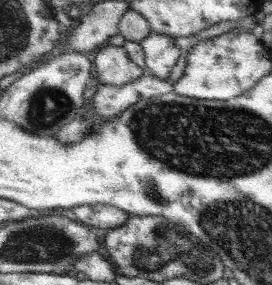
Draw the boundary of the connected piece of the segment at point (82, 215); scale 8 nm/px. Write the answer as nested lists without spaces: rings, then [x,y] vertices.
[[[79,205],[72,207],[73,217],[82,224],[98,229],[109,229],[122,226],[129,219],[130,214],[119,207],[111,205]]]

